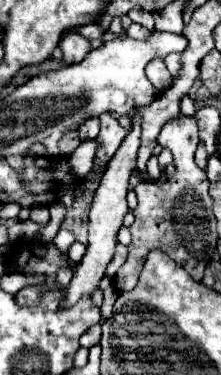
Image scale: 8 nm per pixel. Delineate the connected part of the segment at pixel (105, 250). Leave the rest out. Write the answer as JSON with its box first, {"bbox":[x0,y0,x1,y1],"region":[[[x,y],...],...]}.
{"bbox":[62,117,140,307],"region":[[[132,117],[134,127],[132,131],[126,135],[124,143],[120,145],[120,149],[116,151],[116,155],[112,157],[112,163],[108,163],[102,181],[94,193],[94,203],[90,207],[90,227],[88,227],[88,251],[84,255],[84,259],[78,263],[76,273],[70,281],[70,285],[66,287],[66,299],[62,303],[62,307],[70,307],[74,305],[84,293],[92,293],[94,289],[98,289],[100,279],[104,277],[104,269],[110,263],[112,255],[114,255],[114,247],[116,247],[116,235],[118,229],[122,225],[124,215],[128,213],[128,203],[126,203],[126,193],[128,193],[128,179],[132,175],[132,169],[136,167],[136,151],[140,147],[140,117]]]}

